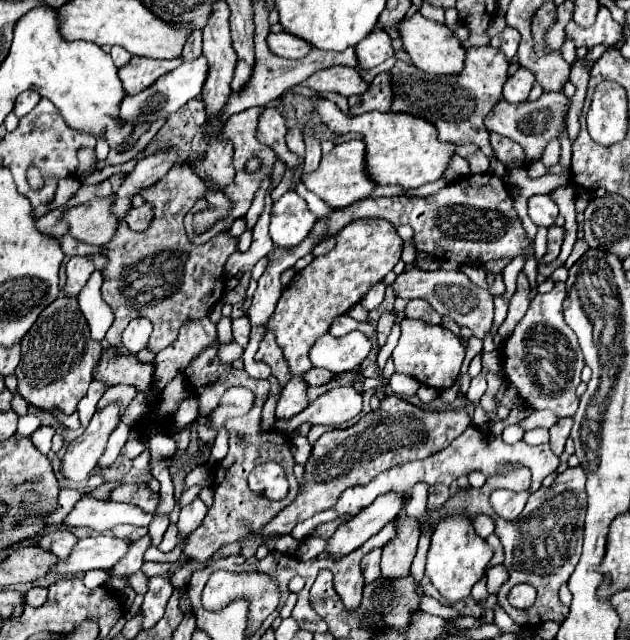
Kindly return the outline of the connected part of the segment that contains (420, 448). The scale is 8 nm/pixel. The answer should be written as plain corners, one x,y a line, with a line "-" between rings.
390,395
382,401
378,411
372,411
352,427
346,429
330,429
326,431
312,447
312,453
304,465
304,481
300,483
298,499
292,505
284,507
278,517
274,517
264,529
250,533
240,543
240,555
244,559
252,559
256,549
264,545
266,539
288,535
296,523
328,509
336,503
342,491
354,485
364,485
372,481
378,473
392,469
396,465
404,465
414,459
424,459
440,449
444,449
452,439
462,435
472,425
468,411
462,409
422,409
416,407
396,395

